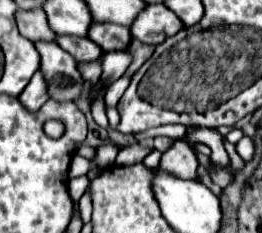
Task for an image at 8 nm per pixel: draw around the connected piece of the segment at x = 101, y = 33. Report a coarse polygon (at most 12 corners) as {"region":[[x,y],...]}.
{"region":[[92,22],[88,38],[104,52],[128,48],[128,28]]}

